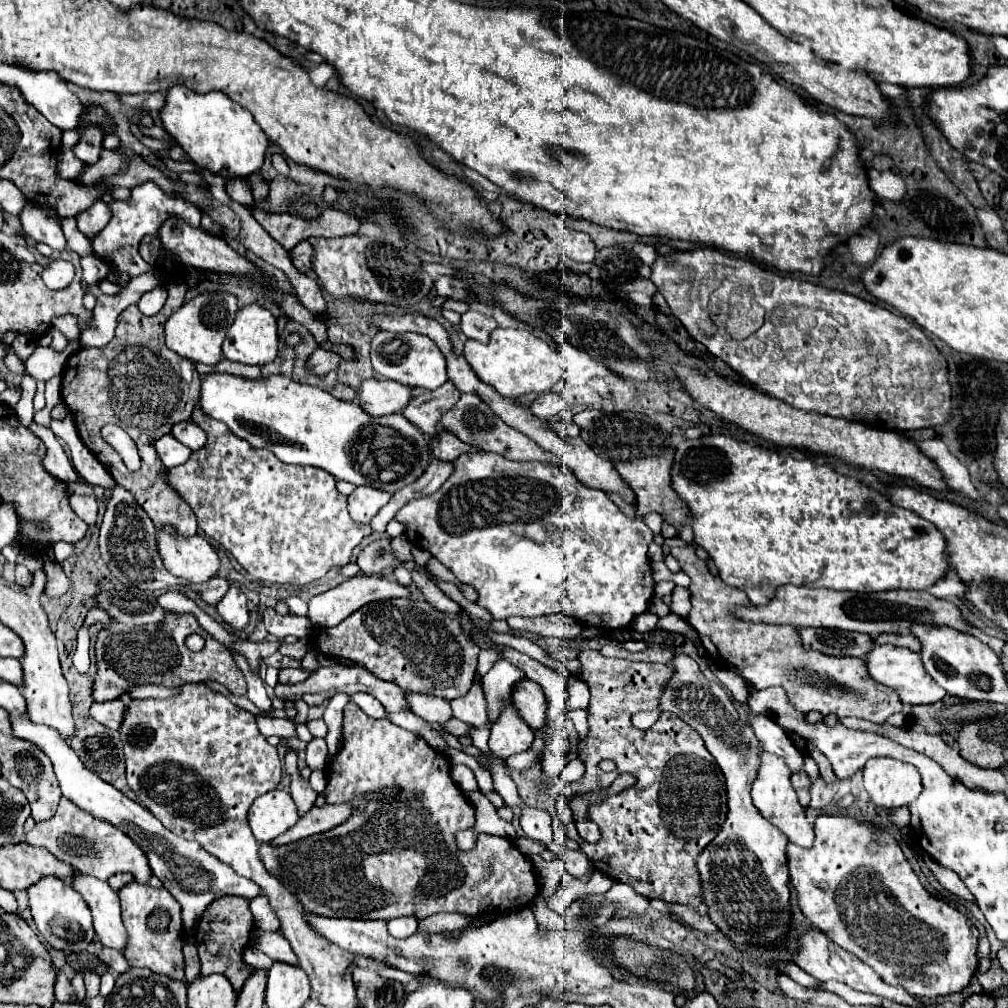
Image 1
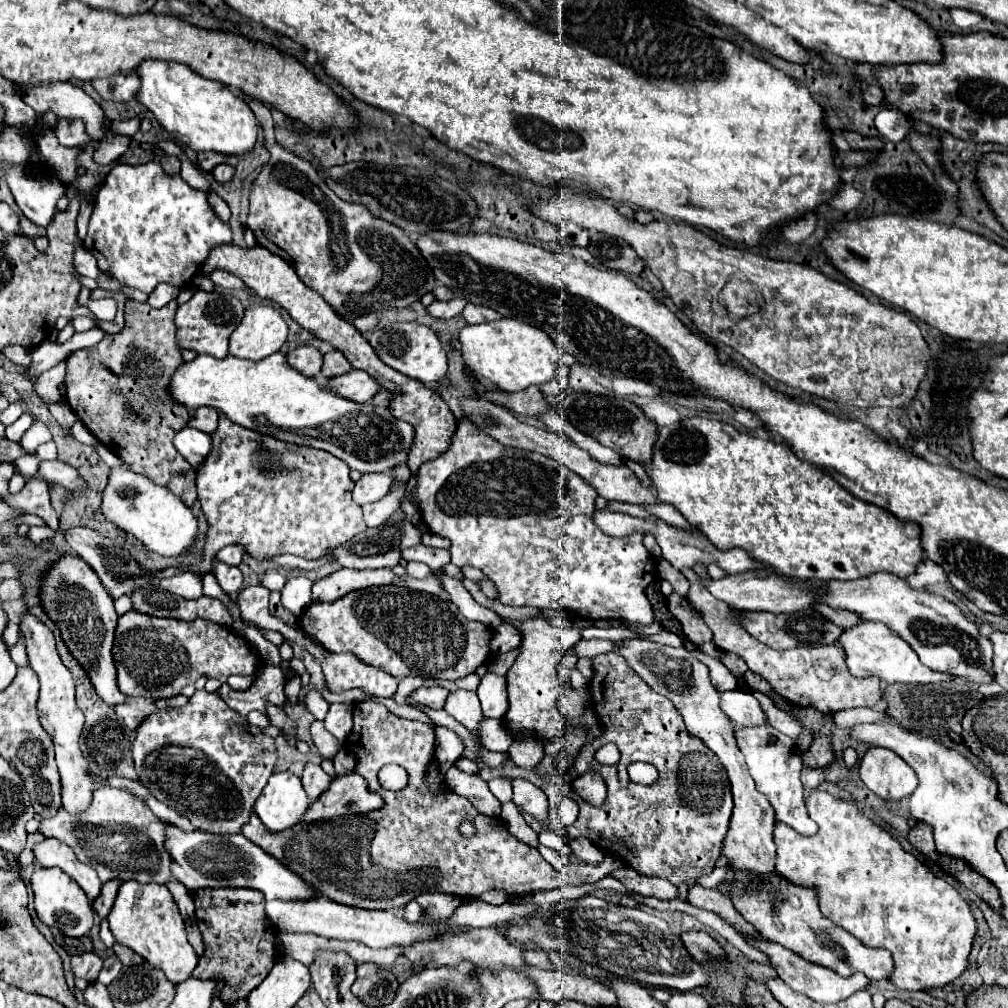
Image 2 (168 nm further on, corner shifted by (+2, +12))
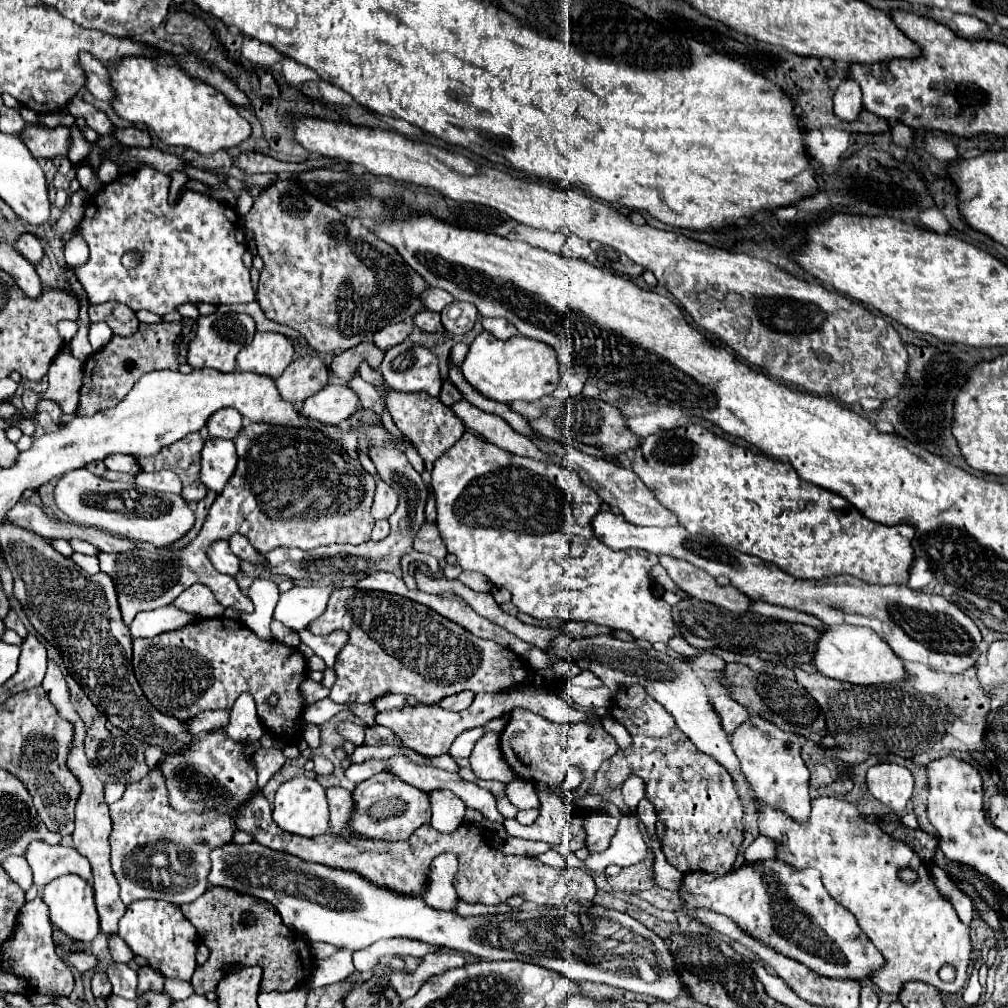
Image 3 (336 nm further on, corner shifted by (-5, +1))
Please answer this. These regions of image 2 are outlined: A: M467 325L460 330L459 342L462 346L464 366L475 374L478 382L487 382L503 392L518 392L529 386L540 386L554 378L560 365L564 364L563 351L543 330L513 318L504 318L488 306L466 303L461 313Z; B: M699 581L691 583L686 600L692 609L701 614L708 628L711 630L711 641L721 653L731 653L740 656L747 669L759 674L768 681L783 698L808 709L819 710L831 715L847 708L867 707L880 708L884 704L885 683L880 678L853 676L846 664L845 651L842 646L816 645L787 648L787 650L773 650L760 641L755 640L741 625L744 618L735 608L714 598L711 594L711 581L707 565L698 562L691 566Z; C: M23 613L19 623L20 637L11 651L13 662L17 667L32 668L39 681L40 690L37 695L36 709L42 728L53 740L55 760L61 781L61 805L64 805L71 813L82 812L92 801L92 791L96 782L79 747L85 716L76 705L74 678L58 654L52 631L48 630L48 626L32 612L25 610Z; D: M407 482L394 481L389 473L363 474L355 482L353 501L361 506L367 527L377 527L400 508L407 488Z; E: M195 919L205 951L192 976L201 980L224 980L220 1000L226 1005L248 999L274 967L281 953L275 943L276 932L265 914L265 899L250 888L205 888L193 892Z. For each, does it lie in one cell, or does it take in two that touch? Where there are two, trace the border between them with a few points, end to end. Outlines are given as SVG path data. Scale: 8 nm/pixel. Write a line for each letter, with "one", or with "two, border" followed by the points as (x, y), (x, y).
A: two, border (502, 317), (483, 323), (467, 325)
B: one
C: two, border (20, 635), (24, 642), (24, 653), (29, 666)
D: two, border (394, 481), (387, 492), (379, 499), (364, 503), (361, 506)
E: one

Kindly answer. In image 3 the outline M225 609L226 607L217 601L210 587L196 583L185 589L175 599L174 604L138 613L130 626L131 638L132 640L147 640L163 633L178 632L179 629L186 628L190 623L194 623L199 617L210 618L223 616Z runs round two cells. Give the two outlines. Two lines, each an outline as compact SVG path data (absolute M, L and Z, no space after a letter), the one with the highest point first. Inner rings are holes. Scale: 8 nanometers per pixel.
M196 583L188 587L175 599L175 606L182 611L198 614L200 618L220 617L226 607L217 601L213 590Z
M175 604L138 613L131 623L132 640L147 640L163 633L178 632L190 623L198 620L199 616L178 609Z

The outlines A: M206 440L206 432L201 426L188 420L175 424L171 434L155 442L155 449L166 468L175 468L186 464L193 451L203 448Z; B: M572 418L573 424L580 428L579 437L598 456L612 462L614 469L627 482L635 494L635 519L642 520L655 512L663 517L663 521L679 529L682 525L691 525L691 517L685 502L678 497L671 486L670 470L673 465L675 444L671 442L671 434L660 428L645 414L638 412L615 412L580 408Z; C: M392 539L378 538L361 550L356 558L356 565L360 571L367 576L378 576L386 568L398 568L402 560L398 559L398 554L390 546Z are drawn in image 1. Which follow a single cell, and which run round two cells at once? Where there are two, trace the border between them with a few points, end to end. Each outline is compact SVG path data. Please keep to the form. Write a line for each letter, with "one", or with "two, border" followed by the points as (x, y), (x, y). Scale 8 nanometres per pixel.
A: two, border (170, 435), (173, 435), (192, 451)
B: one
C: one

